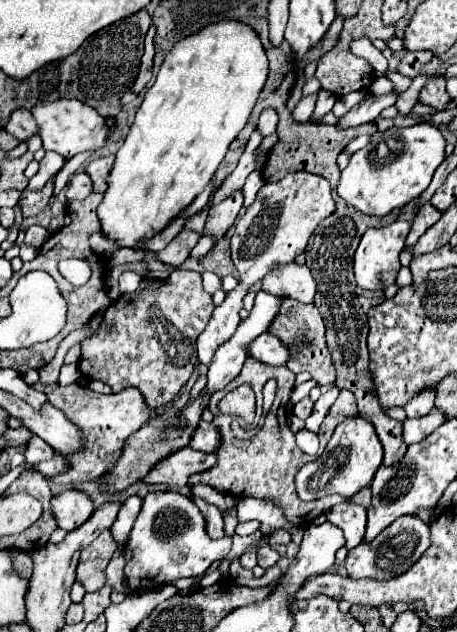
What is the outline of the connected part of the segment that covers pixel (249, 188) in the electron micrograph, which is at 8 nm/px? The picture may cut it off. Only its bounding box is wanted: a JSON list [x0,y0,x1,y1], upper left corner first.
[242,173,264,207]

